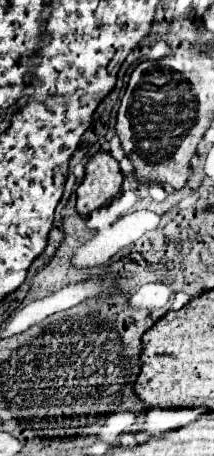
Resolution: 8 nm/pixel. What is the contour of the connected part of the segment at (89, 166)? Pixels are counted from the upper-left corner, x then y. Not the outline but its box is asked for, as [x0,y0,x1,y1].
[76,150,124,216]

